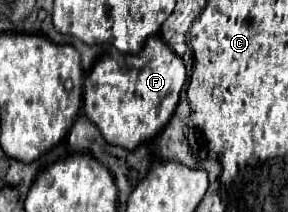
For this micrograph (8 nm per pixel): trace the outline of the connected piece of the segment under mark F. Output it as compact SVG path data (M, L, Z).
M151 36L139 54L123 54L117 48L111 48L95 62L83 86L83 110L109 144L137 148L163 130L175 112L183 84L183 60L179 60L159 36Z

